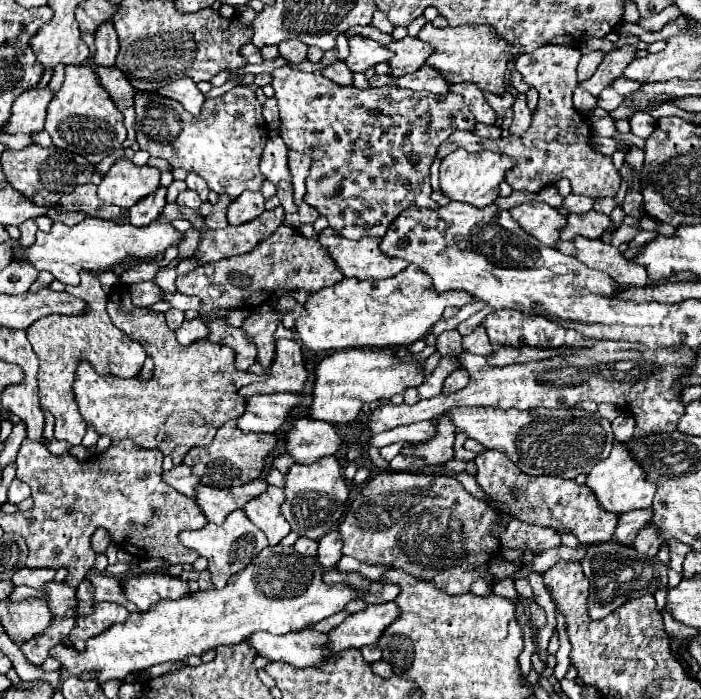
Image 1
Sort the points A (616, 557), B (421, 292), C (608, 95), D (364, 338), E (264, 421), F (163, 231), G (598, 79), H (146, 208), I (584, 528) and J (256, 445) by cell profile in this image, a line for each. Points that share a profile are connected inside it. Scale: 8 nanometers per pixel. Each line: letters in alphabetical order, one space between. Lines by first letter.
A
B D
C
E
F
G
H
I
J

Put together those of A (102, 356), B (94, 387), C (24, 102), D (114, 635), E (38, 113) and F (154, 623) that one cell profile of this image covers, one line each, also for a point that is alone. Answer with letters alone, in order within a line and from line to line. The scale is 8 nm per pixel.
A
B
C E
D F

